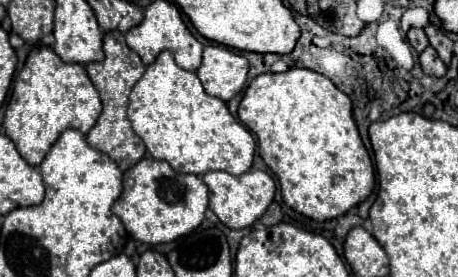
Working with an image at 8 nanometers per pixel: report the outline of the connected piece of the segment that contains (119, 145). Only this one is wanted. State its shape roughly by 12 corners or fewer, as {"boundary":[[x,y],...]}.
{"boundary":[[123,33],[103,37],[105,59],[85,69],[103,113],[87,133],[91,147],[121,171],[145,157],[127,119],[145,65]]}

